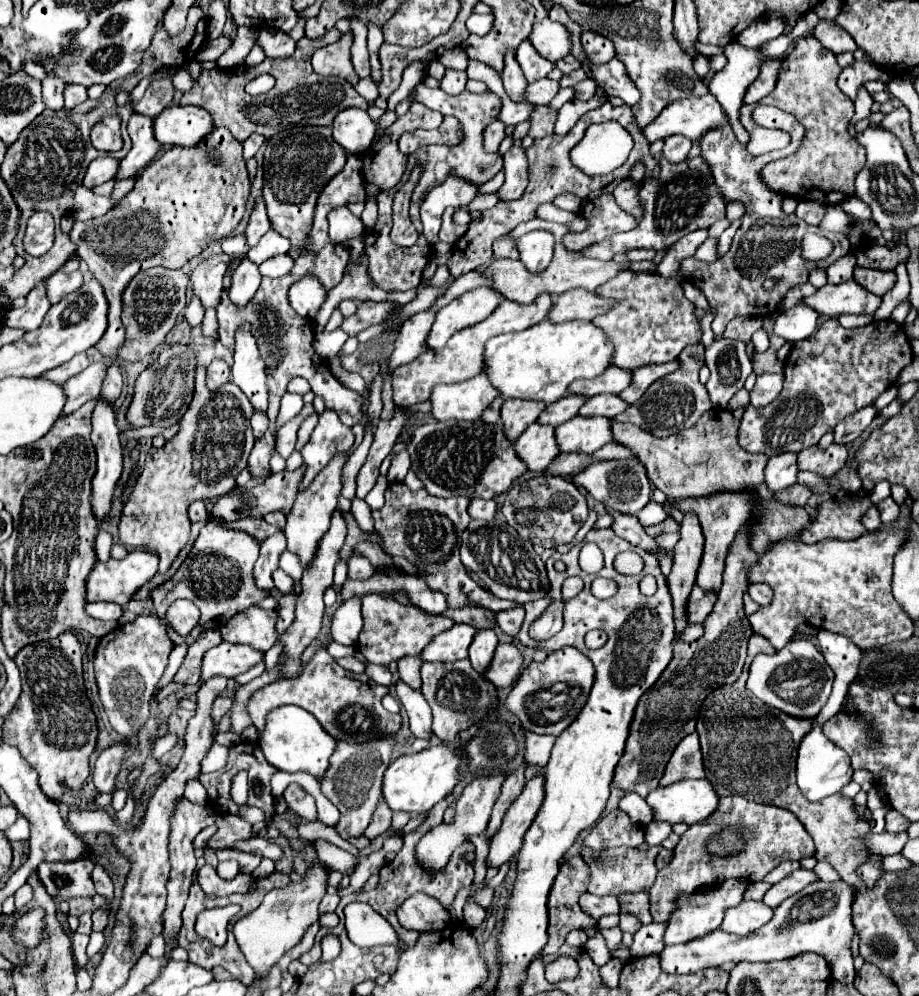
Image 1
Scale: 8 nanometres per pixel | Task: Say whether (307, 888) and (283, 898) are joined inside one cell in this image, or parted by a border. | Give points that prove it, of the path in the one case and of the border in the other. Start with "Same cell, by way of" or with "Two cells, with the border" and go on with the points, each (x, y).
Same cell, by way of (297, 896)

